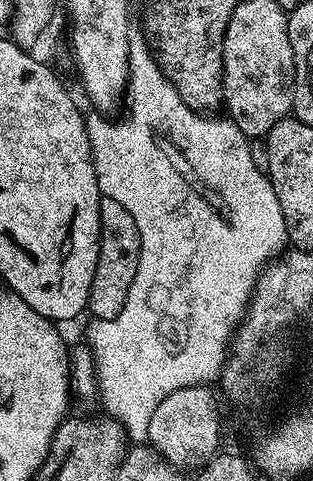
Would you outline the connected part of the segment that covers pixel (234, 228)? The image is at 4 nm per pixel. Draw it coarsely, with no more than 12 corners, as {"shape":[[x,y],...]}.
{"shape":[[129,41],[122,120],[90,115],[102,196],[135,218],[123,310],[90,323],[133,444],[220,377],[286,247],[231,119]]}

